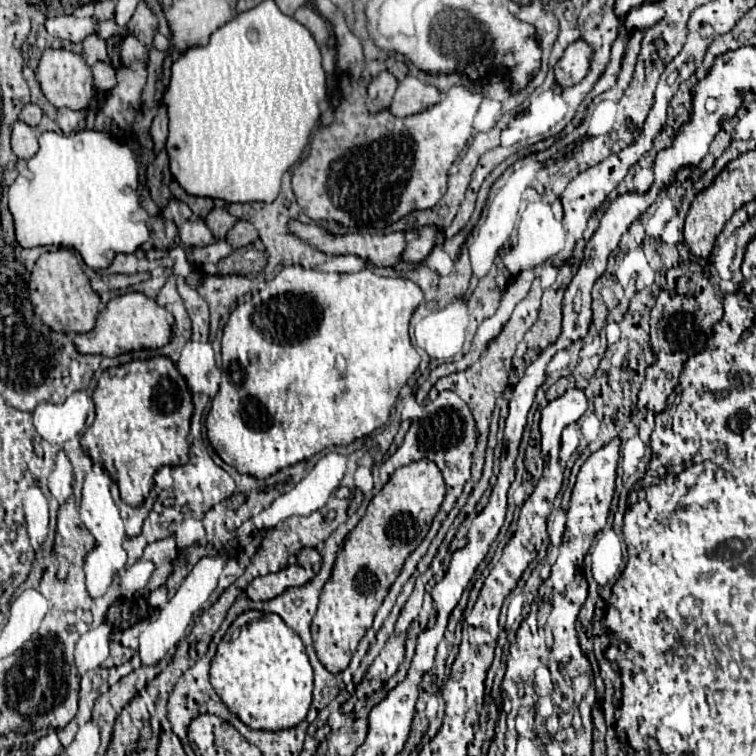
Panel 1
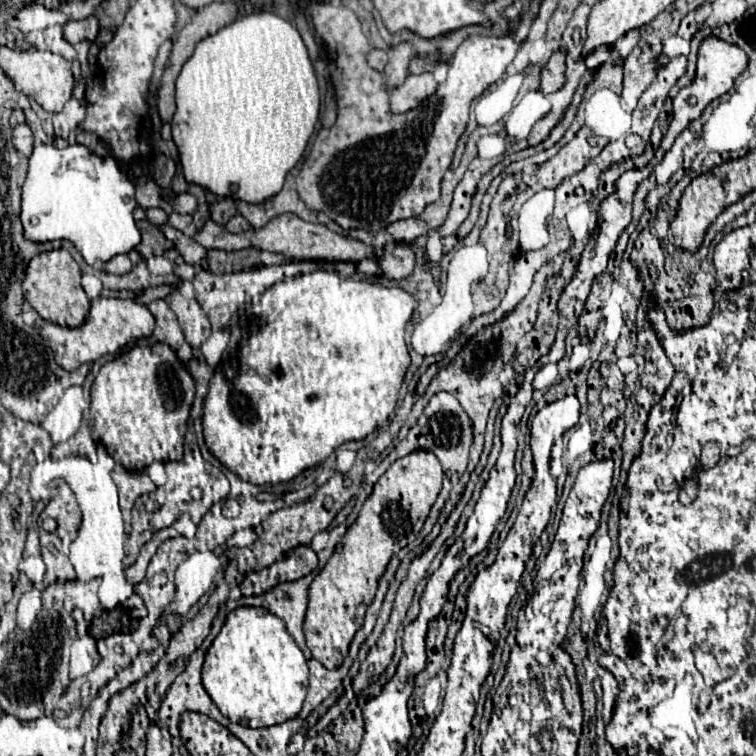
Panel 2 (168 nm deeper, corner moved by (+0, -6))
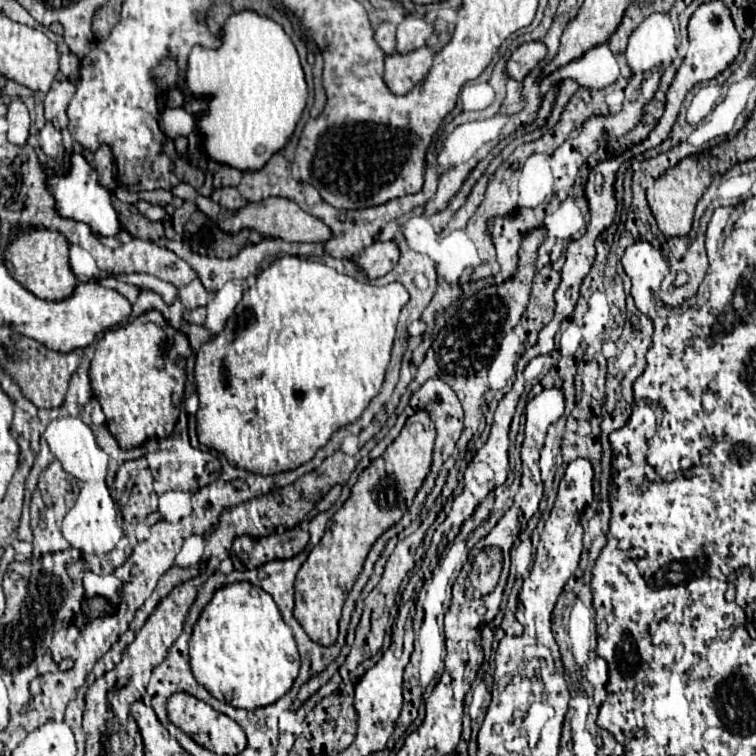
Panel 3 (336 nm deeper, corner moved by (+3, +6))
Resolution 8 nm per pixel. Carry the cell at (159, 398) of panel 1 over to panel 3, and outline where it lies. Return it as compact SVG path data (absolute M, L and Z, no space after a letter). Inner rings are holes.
M159 312L141 314L133 322L119 326L117 330L105 332L105 336L97 342L95 356L91 360L89 380L91 380L93 394L101 402L101 408L107 416L107 428L123 450L137 448L151 438L171 436L179 418L179 406L183 402L183 388L187 378L183 360L189 358L189 354L191 354L191 348L189 348L187 336L171 328L169 322Z

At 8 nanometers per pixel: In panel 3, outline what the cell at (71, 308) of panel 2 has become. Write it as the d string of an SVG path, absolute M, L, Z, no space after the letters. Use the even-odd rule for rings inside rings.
M39 228L29 234L19 232L17 240L7 246L5 264L11 270L11 276L23 288L27 288L37 298L43 298L43 300L51 300L51 302L65 300L75 292L75 288L79 284L79 280L73 274L71 264L69 264L69 242L65 240L65 236L61 232L55 232L55 230Z

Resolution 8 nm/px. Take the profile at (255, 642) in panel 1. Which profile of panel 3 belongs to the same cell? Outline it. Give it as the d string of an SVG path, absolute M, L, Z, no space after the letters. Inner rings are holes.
M235 582L215 592L193 628L189 654L195 680L199 680L199 684L203 684L217 700L243 710L257 710L275 704L291 690L299 674L299 652L291 628L283 622L273 598L263 588L249 582Z

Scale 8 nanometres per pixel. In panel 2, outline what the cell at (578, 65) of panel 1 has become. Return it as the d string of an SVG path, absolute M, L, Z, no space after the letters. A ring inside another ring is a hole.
M560 50L550 56L546 66L540 70L540 88L538 88L540 92L552 94L560 90L560 86L564 84L564 60L566 60L566 54Z

